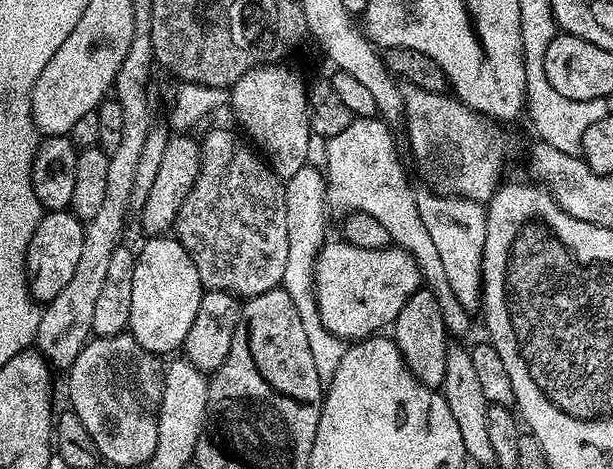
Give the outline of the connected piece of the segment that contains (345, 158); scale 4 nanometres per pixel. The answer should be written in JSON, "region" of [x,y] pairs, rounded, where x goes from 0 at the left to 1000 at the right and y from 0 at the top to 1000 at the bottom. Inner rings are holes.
{"region":[[[589,249],[579,252],[558,284],[533,299],[529,350],[533,439],[556,458],[584,452],[613,467],[626,484],[631,507],[679,552],[690,606],[711,631],[729,708],[736,716],[754,714],[767,701],[768,670],[739,627],[718,542],[687,473],[679,443],[677,401],[662,377],[639,284],[638,269],[622,252]]]}

